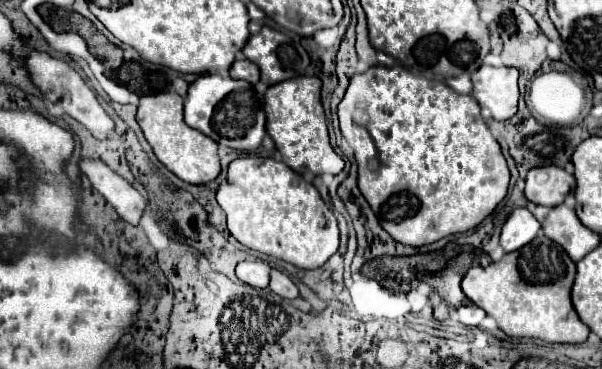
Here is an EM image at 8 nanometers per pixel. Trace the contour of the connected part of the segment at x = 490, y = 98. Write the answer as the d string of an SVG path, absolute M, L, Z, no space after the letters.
M482 64L472 74L472 84L472 96L492 112L494 120L508 120L518 112L518 70Z

